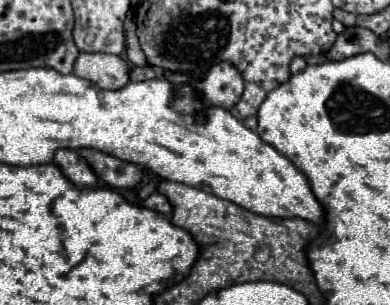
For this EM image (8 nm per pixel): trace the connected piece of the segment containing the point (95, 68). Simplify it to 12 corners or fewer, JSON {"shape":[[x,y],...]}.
{"shape":[[79,52],[73,72],[103,90],[129,82],[115,54]]}

